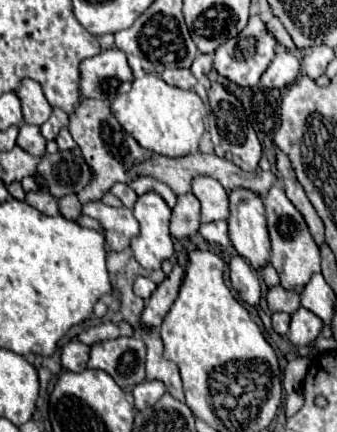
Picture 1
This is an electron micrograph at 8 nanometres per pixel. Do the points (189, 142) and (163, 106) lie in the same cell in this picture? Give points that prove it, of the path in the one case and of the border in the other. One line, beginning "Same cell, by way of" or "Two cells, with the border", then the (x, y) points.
Same cell, by way of (174, 124)

